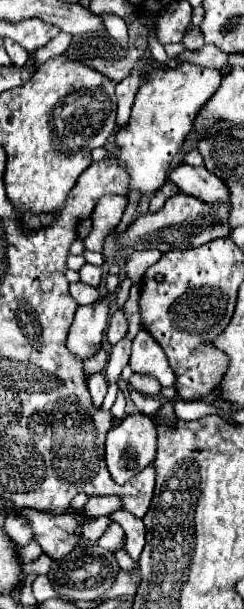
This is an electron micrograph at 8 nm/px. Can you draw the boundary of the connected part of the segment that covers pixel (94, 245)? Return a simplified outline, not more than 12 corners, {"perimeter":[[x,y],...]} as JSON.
{"perimeter":[[106,194],[90,216],[86,250],[103,253],[104,238],[120,222],[128,198]]}

